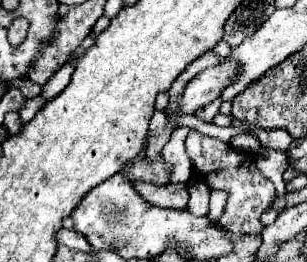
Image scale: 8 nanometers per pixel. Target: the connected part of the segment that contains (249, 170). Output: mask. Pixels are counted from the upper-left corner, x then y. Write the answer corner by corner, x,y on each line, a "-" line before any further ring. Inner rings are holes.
192,130
186,136
186,152
190,156
192,170
196,172
198,178
206,182
206,186
210,190
224,190
228,194
226,208
218,224
234,234
260,234
264,228
260,216
272,204
276,192
274,192
274,184
258,170
254,156
246,152
236,152
230,144
218,138
202,136
198,130

